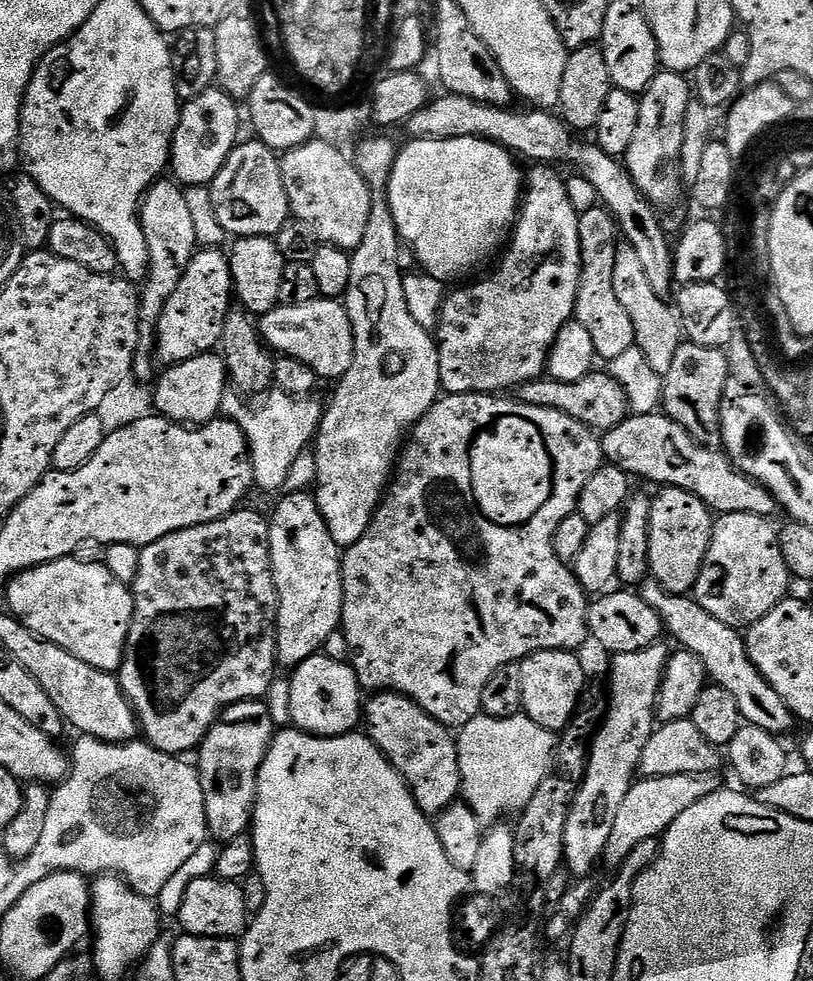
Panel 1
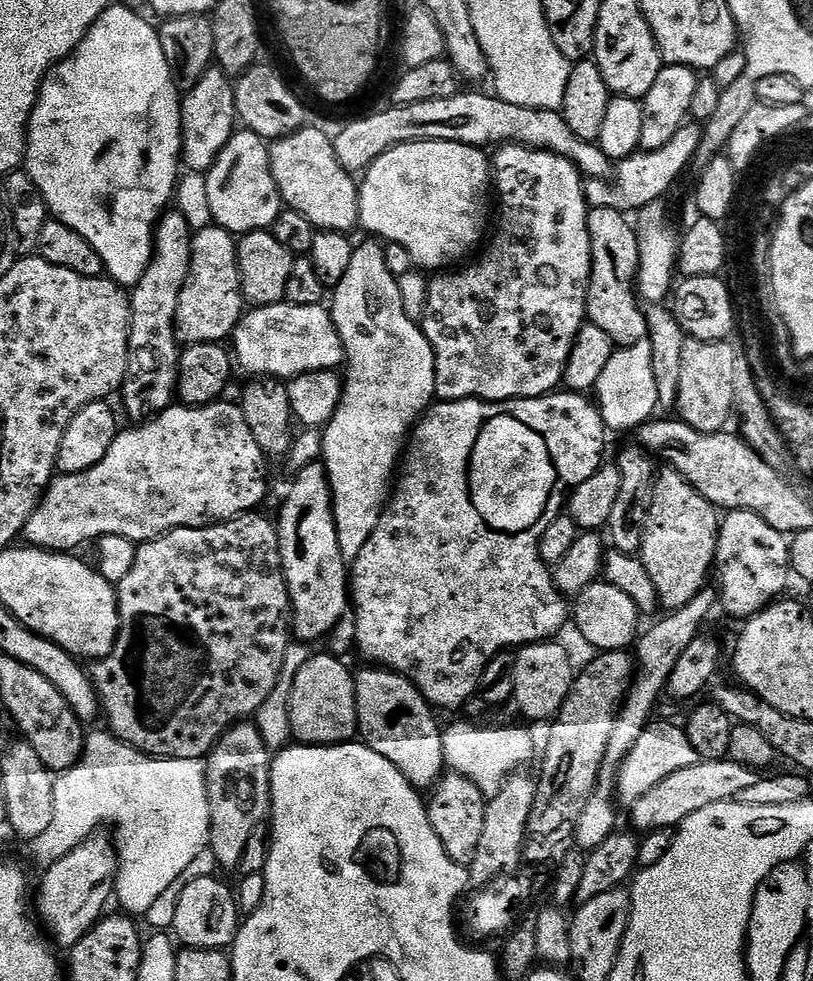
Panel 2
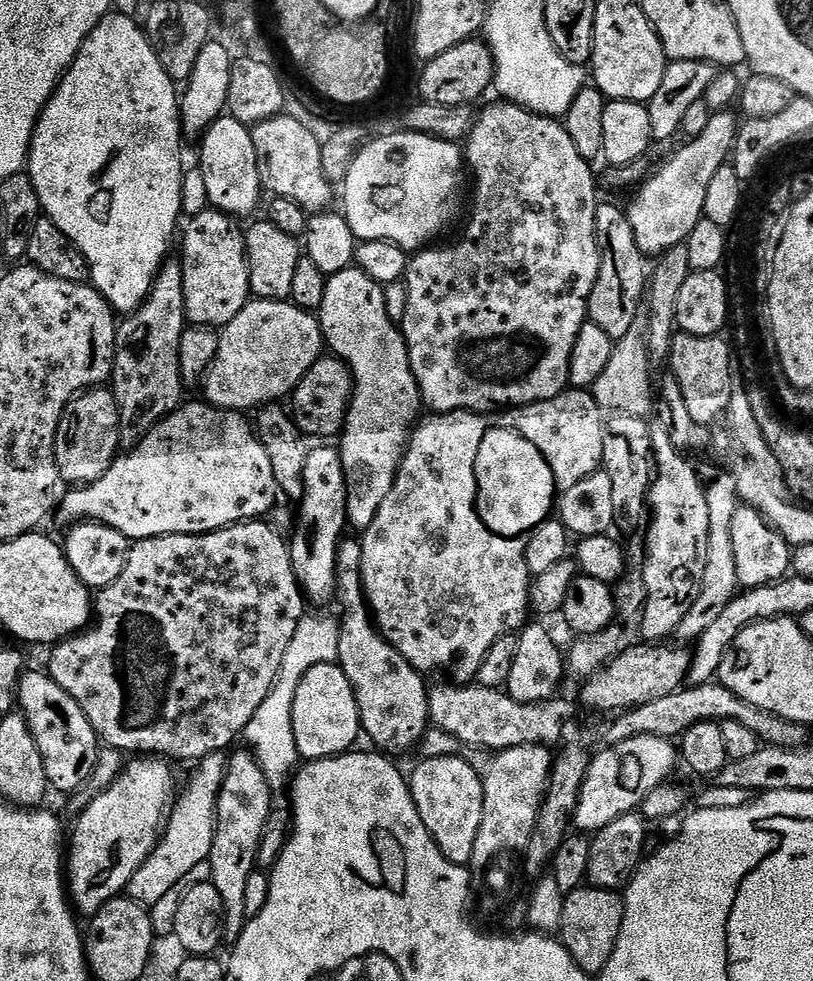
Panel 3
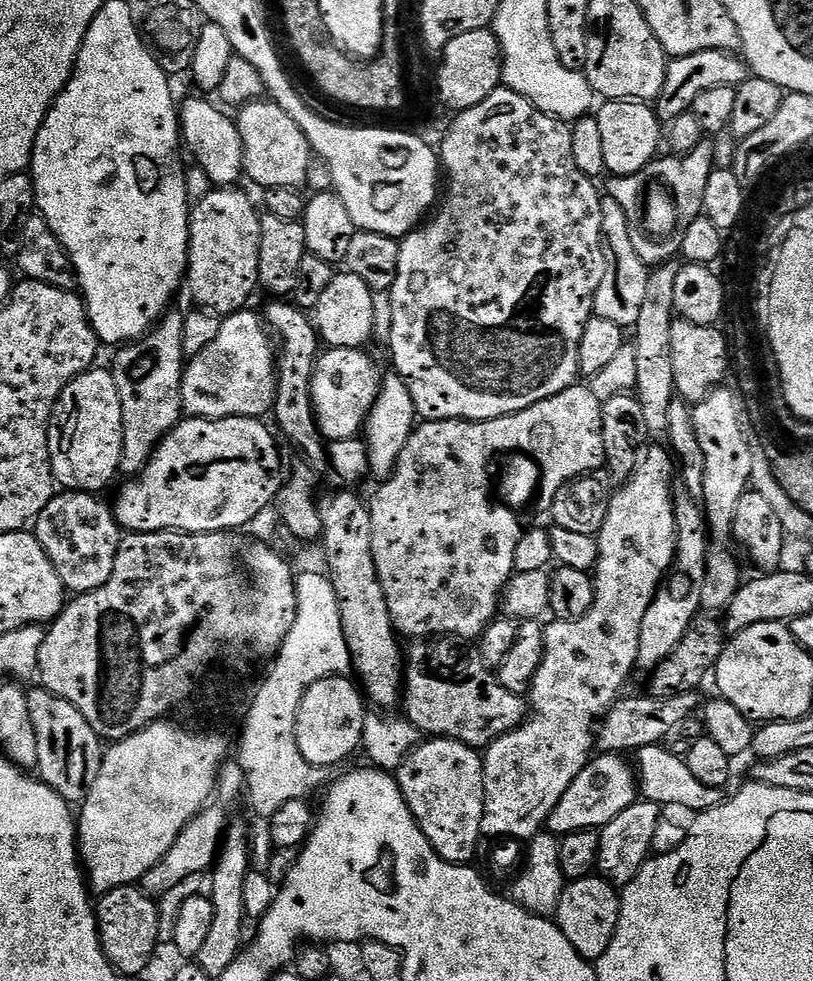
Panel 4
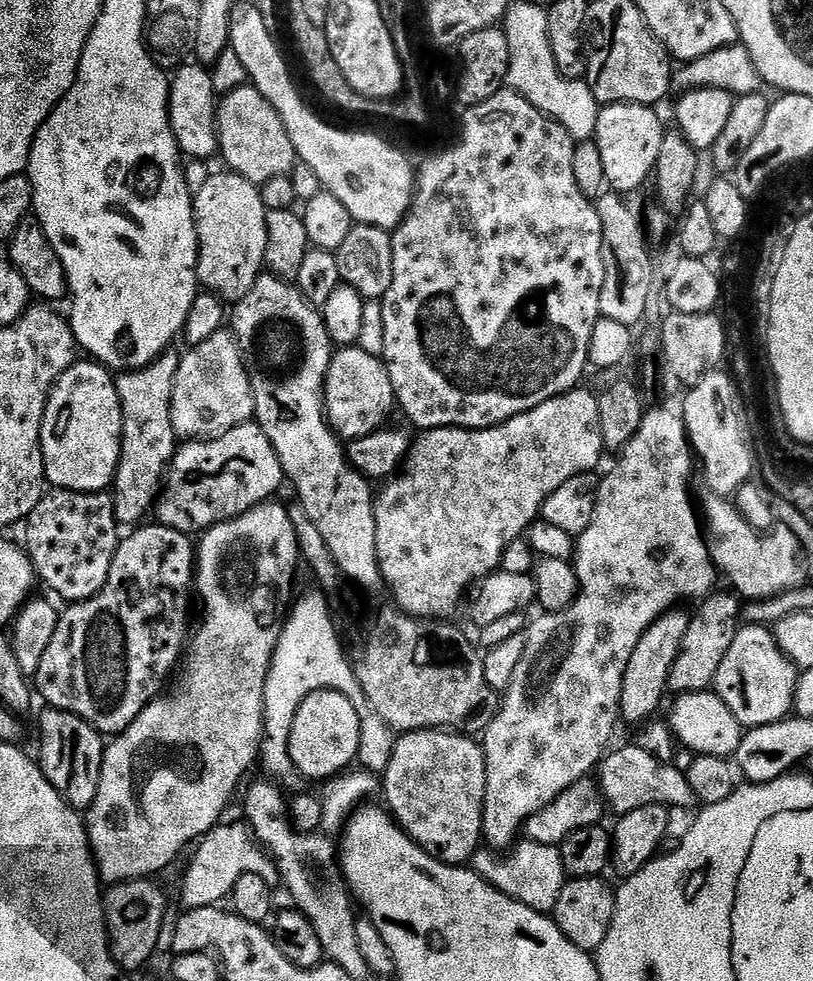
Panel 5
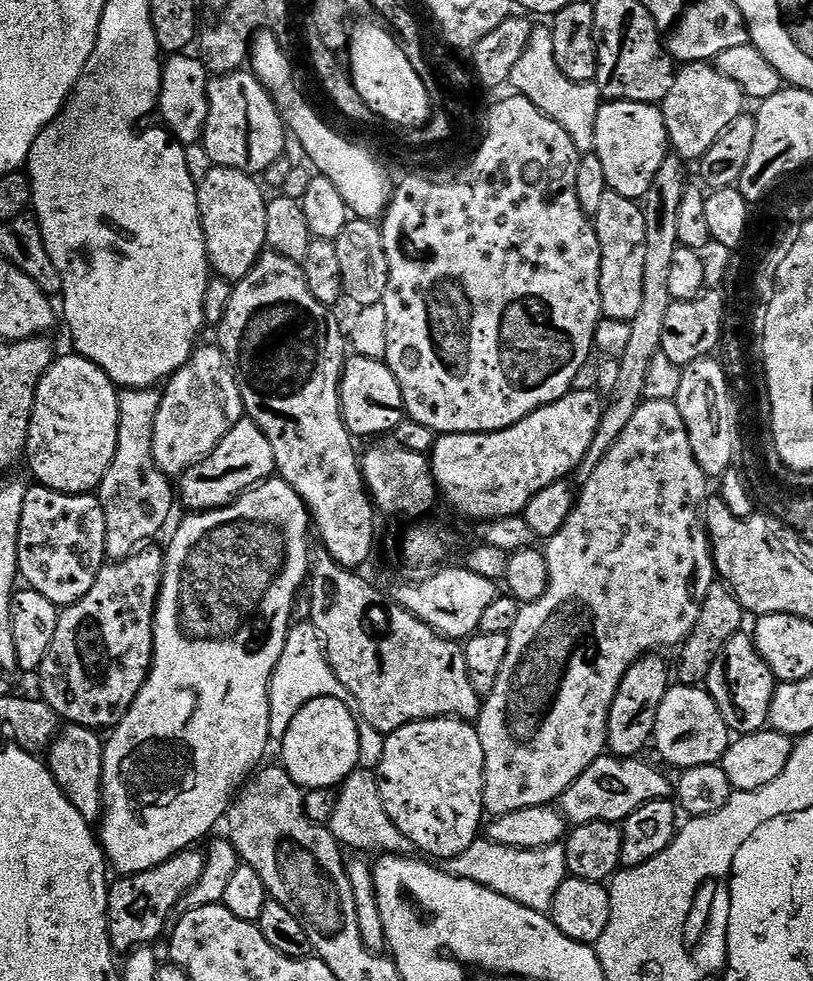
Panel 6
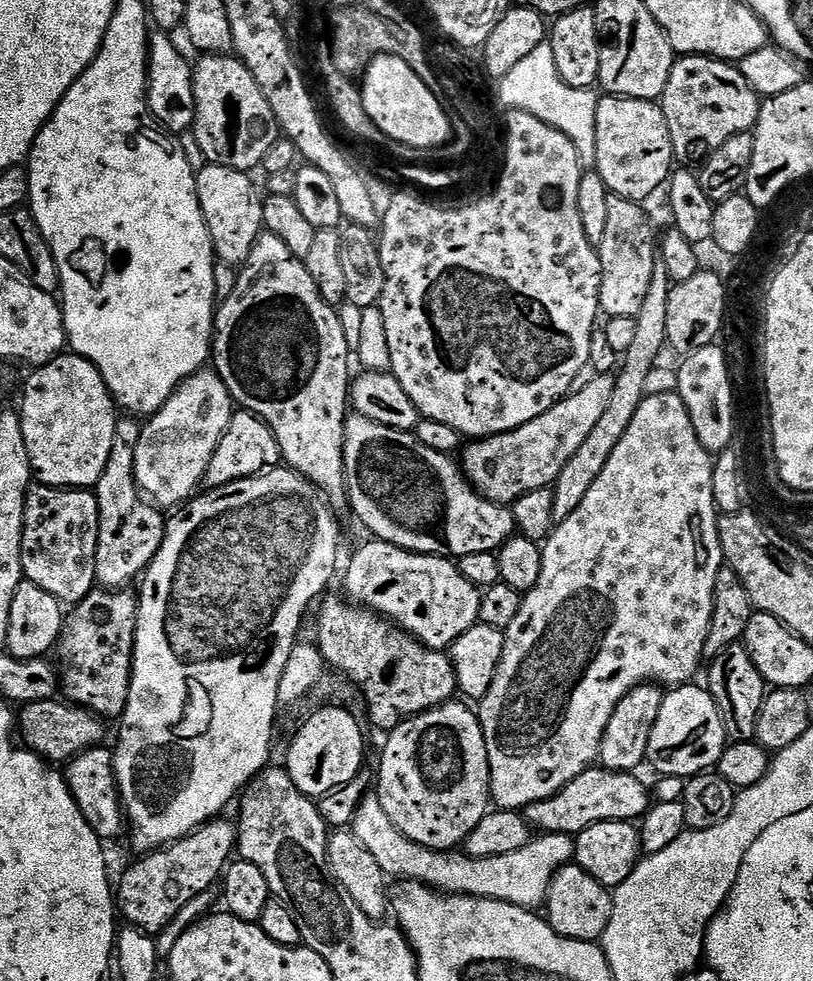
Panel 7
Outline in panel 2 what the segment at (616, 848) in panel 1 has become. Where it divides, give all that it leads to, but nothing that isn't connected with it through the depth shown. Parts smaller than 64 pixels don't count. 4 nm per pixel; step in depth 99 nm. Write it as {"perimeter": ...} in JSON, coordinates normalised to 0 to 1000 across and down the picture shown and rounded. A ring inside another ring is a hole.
{"perimeter":[[[899,773],[857,774],[854,781],[844,781],[844,785],[834,785],[834,789],[824,789],[824,793],[814,793],[814,797],[804,801],[804,805],[790,809],[785,818],[775,821],[777,840],[784,845],[777,844],[787,850],[830,845],[844,834],[849,834],[849,830],[859,830],[859,826],[868,826],[868,822],[904,817],[909,807],[927,801],[936,793],[936,788],[931,784],[913,781],[913,777],[903,777]]]}

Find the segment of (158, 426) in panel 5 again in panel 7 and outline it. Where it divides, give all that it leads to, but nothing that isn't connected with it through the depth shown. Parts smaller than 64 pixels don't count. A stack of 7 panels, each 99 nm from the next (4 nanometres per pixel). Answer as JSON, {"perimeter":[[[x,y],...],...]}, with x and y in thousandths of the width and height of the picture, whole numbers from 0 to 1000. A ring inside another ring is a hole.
{"perimeter":[[[144,448],[127,487],[117,495],[123,521],[121,561],[118,562],[118,593],[128,601],[148,601],[162,590],[182,582],[202,551],[204,526],[193,515],[183,512],[167,493],[162,481],[165,453],[161,448]]]}

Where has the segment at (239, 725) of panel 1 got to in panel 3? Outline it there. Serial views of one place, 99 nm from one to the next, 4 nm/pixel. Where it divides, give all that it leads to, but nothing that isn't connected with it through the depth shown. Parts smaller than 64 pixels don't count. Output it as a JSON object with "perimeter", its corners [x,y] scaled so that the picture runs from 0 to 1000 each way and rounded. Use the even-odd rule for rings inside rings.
{"perimeter":[[[287,766],[280,771],[280,784],[266,819],[266,849],[255,876],[261,884],[258,900],[267,905],[276,925],[274,953],[285,960],[295,955],[303,941],[303,903],[308,900],[308,891],[316,888],[322,842],[327,842],[327,834],[337,823],[337,805],[330,800],[322,781],[309,766],[299,766]]]}

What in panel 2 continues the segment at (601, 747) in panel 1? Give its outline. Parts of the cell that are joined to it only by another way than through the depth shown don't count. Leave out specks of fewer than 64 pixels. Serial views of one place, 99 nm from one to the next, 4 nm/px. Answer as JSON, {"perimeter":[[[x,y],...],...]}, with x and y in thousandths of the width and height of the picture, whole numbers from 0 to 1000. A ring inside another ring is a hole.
{"perimeter":[[[868,597],[844,618],[839,618],[835,622],[823,623],[817,626],[822,628],[814,629],[808,636],[802,636],[798,640],[796,637],[791,641],[790,647],[784,651],[780,657],[780,673],[782,676],[780,692],[771,709],[768,710],[761,726],[758,728],[758,735],[750,744],[750,754],[745,760],[743,780],[738,785],[738,796],[733,801],[733,806],[721,818],[716,830],[711,830],[706,853],[706,860],[710,865],[731,865],[743,858],[749,851],[759,847],[758,828],[748,821],[748,811],[750,815],[749,800],[754,798],[755,788],[766,777],[770,768],[780,760],[780,756],[785,756],[785,752],[790,752],[790,748],[803,733],[802,725],[806,724],[812,708],[814,710],[818,708],[822,692],[829,683],[829,678],[834,675],[834,671],[839,671],[839,663],[847,661],[849,654],[854,654],[862,647],[863,641],[861,639],[865,638],[866,631],[876,623],[882,623],[882,620],[882,600]],[[744,799],[748,799],[748,803]]]}

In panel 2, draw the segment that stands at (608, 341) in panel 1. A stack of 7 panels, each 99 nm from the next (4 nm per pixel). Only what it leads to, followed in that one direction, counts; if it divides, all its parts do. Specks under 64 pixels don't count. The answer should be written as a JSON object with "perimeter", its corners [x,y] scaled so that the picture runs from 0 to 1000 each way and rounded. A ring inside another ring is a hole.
{"perimeter":[[[729,212],[723,217],[723,233],[728,278],[723,288],[722,325],[750,340],[754,352],[774,355],[797,340],[795,322],[780,293],[786,275],[786,251],[779,225],[760,213]]]}

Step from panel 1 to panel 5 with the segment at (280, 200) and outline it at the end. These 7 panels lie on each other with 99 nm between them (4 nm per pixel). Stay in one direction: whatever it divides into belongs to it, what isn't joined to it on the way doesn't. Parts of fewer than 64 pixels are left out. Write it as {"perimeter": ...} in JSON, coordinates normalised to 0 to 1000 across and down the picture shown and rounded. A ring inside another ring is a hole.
{"perimeter":[[[232,63],[215,70],[207,92],[207,123],[212,126],[216,148],[228,160],[256,165],[261,158],[267,158],[271,150],[266,134],[267,113],[268,96],[261,87],[260,72],[245,63]]]}

